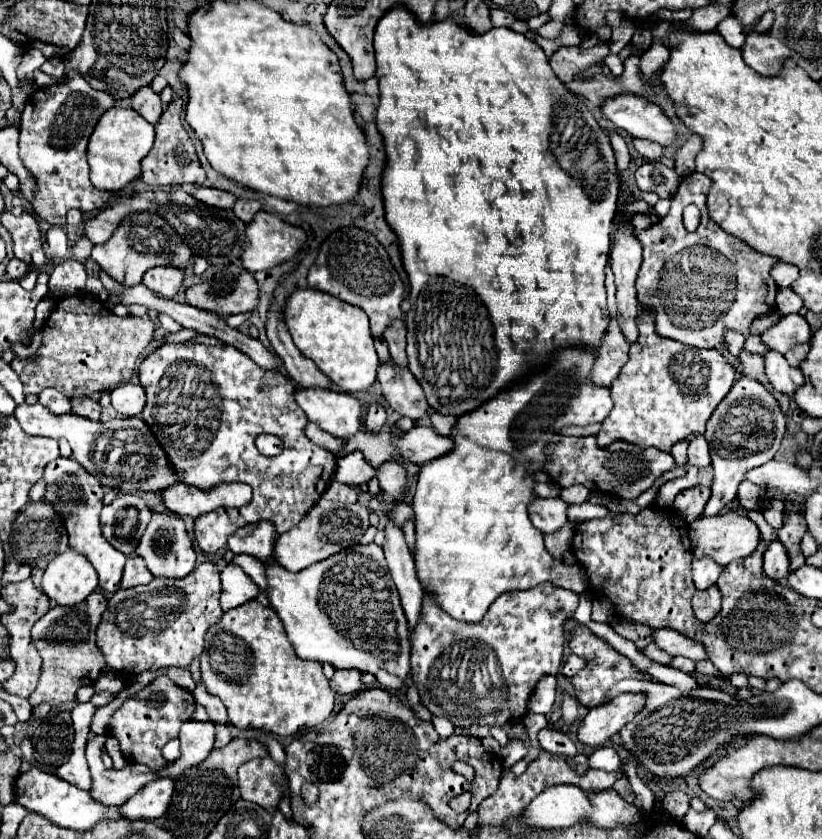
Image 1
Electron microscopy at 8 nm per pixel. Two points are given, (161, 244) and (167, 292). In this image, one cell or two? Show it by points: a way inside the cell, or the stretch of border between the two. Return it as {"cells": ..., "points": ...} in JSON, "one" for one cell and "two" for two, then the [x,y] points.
{"cells":"two","points":[[142,283],[145,272],[155,266],[171,265],[188,270]]}

